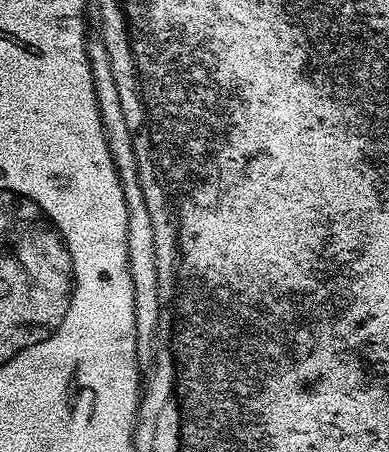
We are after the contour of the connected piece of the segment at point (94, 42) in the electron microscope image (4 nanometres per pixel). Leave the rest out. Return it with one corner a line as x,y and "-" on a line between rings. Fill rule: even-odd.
86,35
87,62
91,62
91,82
95,82
95,102
99,102
99,118
103,122
103,130
107,138
107,150
111,150
111,162
115,162
115,170
119,174
119,186
123,186
123,202
127,202
127,266
131,270
131,290
135,290
135,338
137,339
137,362
142,369
152,369
157,359
157,331
159,330
159,272
155,266
155,230
151,224
153,219
147,211
147,198
143,198
143,186
139,182
139,164
135,158
135,148
131,138
131,130
127,130
127,114
125,98
119,94
119,85
115,82
115,70
111,70
111,54
107,54
107,46
100,35

